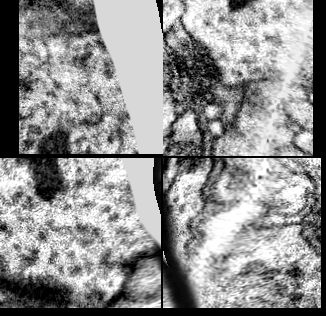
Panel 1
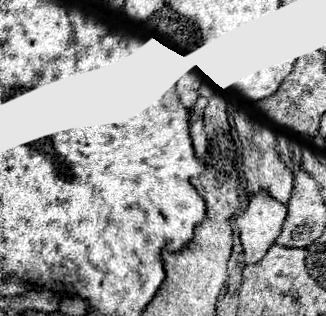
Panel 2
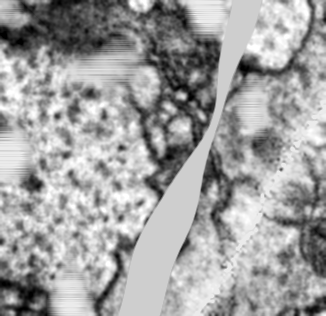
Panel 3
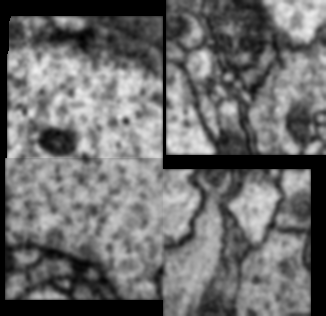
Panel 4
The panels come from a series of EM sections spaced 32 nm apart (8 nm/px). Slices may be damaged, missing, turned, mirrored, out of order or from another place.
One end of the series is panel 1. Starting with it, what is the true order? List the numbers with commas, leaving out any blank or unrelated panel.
1, 2, 3, 4

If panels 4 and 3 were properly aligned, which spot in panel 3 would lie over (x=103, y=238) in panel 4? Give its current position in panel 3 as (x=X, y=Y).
(x=48, y=267)

